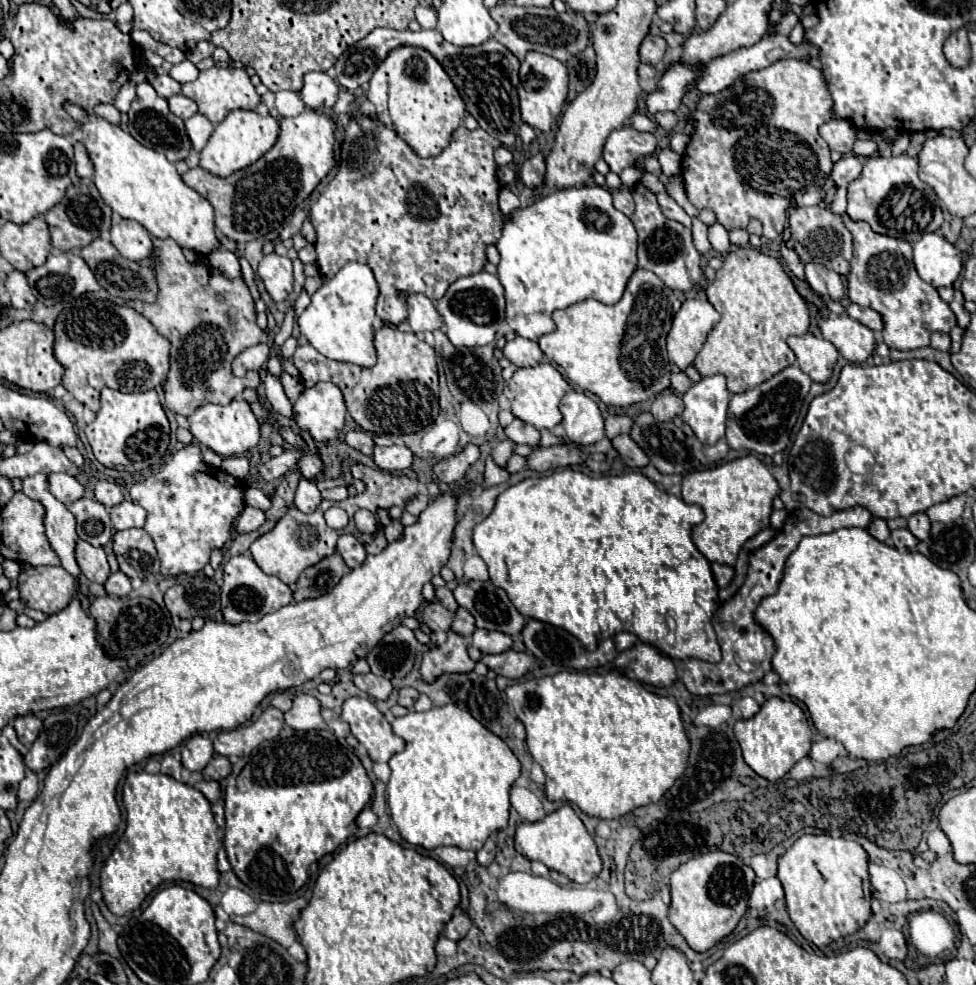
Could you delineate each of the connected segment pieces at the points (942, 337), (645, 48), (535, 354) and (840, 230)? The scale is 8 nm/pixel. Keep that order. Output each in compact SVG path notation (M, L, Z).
M932 333L930 347L940 349L940 351L948 351L950 349L950 335L948 333Z
M646 35L642 45L640 45L640 61L648 63L648 65L658 65L664 57L666 51L666 41L662 37L654 37L654 35Z
M516 337L512 341L506 341L502 353L516 367L534 367L544 359L540 345L536 341L524 339L524 337Z
M798 207L798 209L790 209L788 225L792 231L794 251L798 253L798 259L802 263L808 261L820 263L826 269L836 271L838 275L848 275L850 259L852 259L852 233L842 223L840 215L834 215L824 207Z

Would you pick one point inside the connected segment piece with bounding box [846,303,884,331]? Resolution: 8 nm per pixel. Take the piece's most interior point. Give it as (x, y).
(869, 317)

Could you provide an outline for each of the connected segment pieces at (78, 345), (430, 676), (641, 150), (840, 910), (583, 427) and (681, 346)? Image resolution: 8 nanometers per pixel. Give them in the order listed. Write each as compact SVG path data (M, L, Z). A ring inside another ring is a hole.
M80 299L58 315L54 337L54 355L66 369L62 385L92 411L100 409L102 385L122 393L142 393L160 387L168 375L168 339L160 337L146 317L126 305Z
M448 631L448 641L438 647L438 651L430 651L422 655L420 663L420 679L424 683L436 681L444 673L470 673L474 669L474 661L468 657L468 639Z
M622 127L610 133L604 145L604 161L614 173L620 173L626 167L642 163L656 151L656 137L652 133L640 133L632 127Z
M804 835L780 857L778 879L786 891L792 923L816 947L856 933L872 915L866 885L868 853L856 841L830 835Z
M568 389L562 397L560 413L564 417L562 427L570 441L578 445L594 445L604 437L604 419L600 409L584 393Z
M686 299L668 333L668 357L686 369L702 349L708 333L720 321L720 313L706 299Z

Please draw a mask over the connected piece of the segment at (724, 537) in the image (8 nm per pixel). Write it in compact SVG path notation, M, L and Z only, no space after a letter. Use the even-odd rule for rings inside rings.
M746 455L714 469L688 473L682 481L682 499L690 505L700 505L704 521L692 527L692 541L698 551L712 563L734 565L742 545L758 531L770 525L772 499L780 487L772 473L754 455Z

